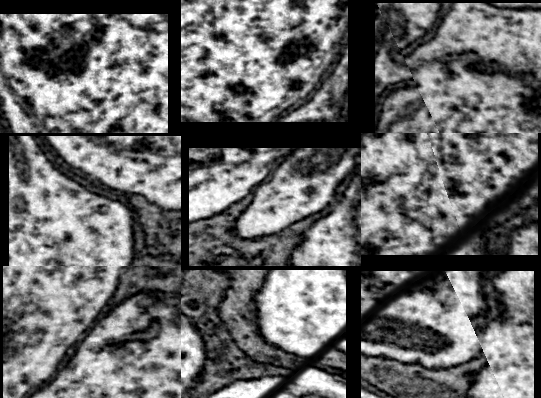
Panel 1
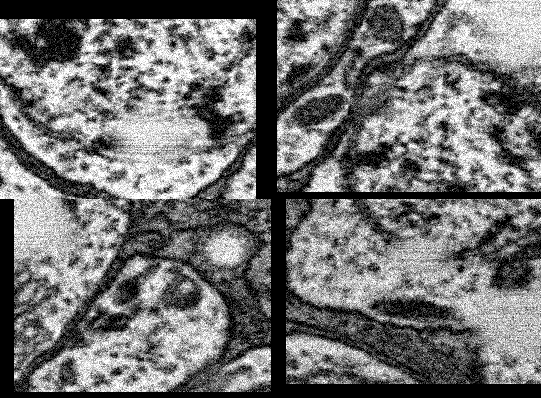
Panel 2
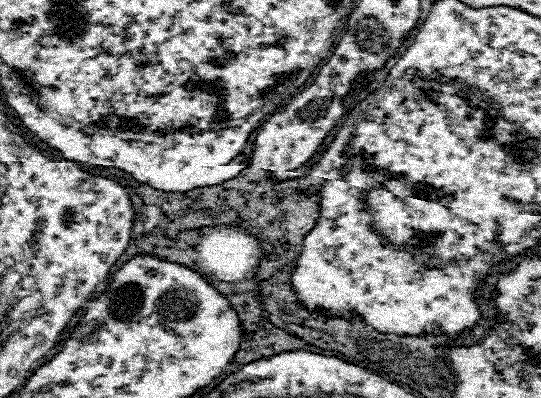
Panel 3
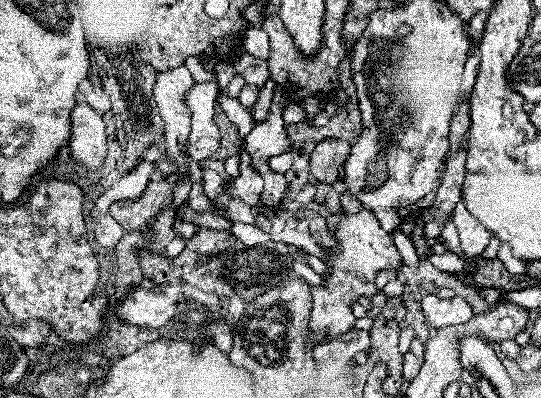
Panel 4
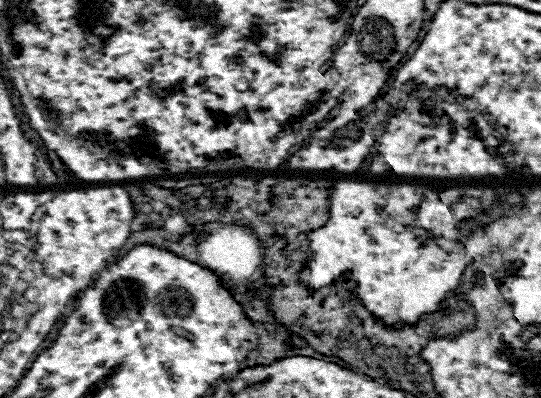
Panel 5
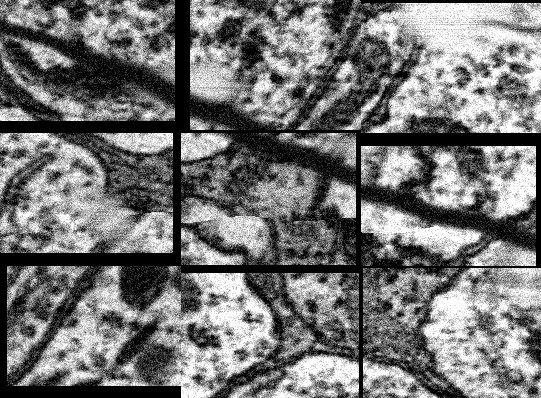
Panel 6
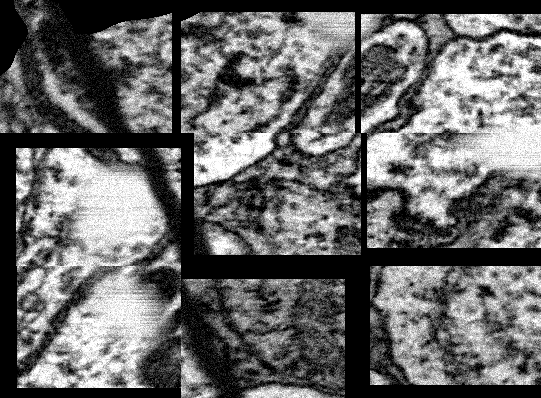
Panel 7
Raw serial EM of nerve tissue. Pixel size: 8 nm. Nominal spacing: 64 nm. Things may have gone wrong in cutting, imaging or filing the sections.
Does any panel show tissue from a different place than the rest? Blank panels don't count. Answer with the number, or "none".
4

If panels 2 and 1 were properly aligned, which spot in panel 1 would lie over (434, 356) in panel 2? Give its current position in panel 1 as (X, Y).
(409, 380)

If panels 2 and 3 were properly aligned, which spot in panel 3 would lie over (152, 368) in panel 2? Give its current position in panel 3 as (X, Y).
(150, 376)

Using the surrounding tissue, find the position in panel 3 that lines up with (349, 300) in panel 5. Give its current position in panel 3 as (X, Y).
(351, 299)

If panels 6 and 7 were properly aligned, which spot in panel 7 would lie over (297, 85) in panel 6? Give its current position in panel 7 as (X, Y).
(287, 87)

